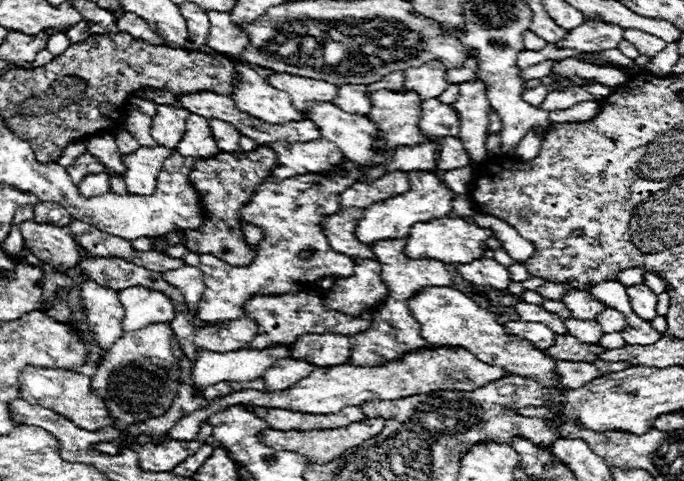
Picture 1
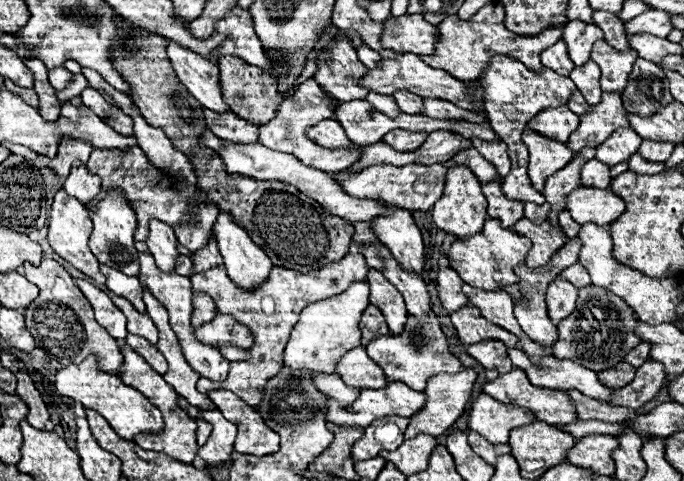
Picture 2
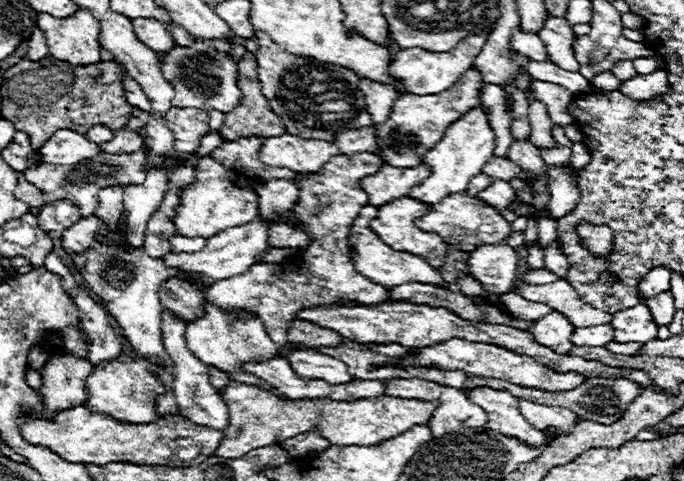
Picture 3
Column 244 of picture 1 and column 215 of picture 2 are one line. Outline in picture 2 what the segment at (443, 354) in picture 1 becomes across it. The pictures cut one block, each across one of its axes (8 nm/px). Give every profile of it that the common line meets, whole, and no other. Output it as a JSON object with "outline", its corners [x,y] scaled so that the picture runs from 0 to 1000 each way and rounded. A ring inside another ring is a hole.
{"outline":[[[310,811],[304,827],[319,844],[333,877],[342,877],[348,886],[348,906],[342,919],[345,940],[371,948],[406,940],[406,902],[401,902],[386,881],[383,865],[368,844],[360,844],[360,836],[354,836],[345,819],[336,819],[333,811]]]}

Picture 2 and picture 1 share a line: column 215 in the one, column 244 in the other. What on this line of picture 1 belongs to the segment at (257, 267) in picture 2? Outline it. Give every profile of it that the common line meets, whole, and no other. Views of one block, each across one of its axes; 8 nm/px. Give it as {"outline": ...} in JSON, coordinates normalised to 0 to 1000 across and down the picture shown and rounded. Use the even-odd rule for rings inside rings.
{"outline":[[[354,466],[354,482],[357,482],[357,495],[360,495],[360,503],[363,503],[368,516],[374,516],[377,499],[383,495],[383,478],[380,478],[380,474],[374,474],[374,470]]]}

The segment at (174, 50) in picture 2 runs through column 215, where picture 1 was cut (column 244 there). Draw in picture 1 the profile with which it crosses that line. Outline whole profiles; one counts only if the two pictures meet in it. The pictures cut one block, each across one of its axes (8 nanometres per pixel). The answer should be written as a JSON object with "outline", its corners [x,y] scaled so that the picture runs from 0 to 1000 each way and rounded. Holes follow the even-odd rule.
{"outline":[[[342,129],[342,141],[345,158],[339,166],[339,208],[345,212],[348,229],[357,229],[392,258],[415,258],[444,245],[444,237],[430,229],[424,200],[398,183],[392,166],[380,158],[365,133]]]}

